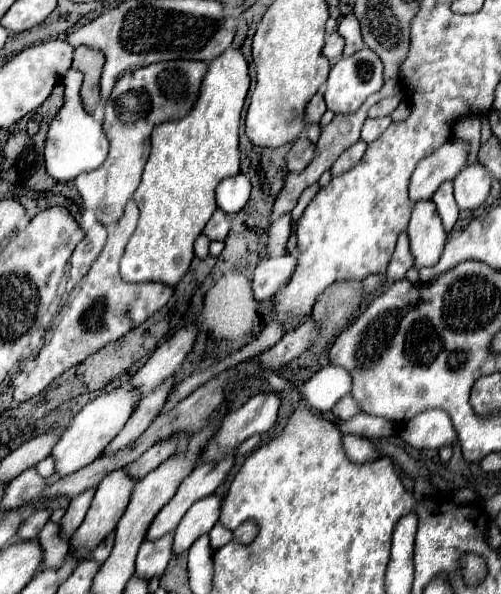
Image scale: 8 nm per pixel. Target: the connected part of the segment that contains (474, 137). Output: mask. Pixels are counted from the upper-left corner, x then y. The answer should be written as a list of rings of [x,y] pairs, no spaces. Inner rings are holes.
[[[467,115],[461,117],[455,127],[453,127],[453,137],[469,143],[469,155],[467,155],[467,165],[477,163],[477,153],[479,153],[479,133],[481,133],[481,119],[477,115]]]

